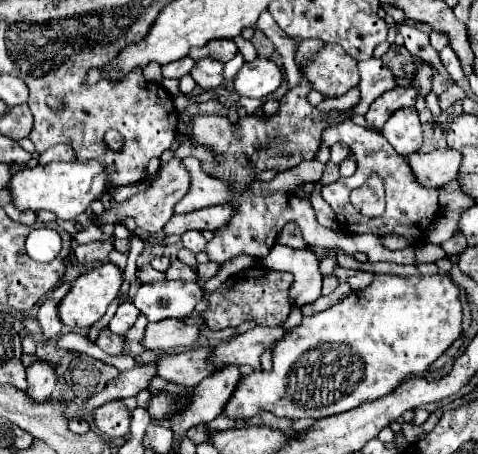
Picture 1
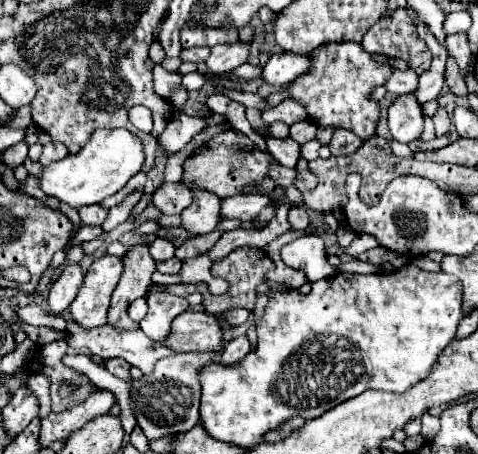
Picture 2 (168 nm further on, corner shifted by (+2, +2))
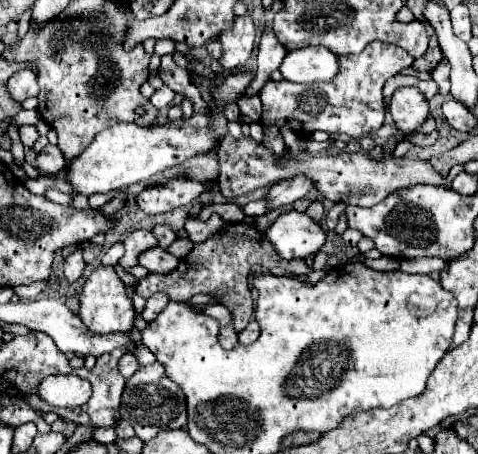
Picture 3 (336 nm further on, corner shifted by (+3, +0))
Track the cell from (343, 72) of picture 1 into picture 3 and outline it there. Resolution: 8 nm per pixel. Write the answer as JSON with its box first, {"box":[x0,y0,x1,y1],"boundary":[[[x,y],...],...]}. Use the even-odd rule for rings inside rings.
{"box":[259,41,413,153],"boundary":[[[373,41],[359,55],[341,55],[339,73],[335,79],[325,83],[295,85],[289,81],[267,81],[259,91],[263,103],[263,145],[271,151],[285,153],[285,143],[277,131],[277,125],[289,125],[295,133],[307,135],[311,131],[324,131],[328,134],[345,133],[351,139],[375,133],[383,125],[385,101],[381,95],[383,83],[401,73],[413,63],[413,57],[397,45]]]}

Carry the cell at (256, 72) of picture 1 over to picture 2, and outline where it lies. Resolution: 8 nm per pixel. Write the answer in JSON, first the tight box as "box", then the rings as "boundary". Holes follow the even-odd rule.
{"box":[262,53,312,87],"boundary":[[[278,53],[272,55],[268,65],[264,67],[264,75],[262,79],[270,85],[276,87],[284,87],[288,83],[292,83],[294,79],[306,75],[310,71],[312,65],[312,57],[310,55],[298,55],[298,53]]]}

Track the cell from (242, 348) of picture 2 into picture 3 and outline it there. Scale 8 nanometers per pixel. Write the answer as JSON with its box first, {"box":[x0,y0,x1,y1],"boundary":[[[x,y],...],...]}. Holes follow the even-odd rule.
{"box":[237,321,259,345],"boundary":[[[251,321],[237,337],[239,337],[239,343],[241,343],[241,345],[251,345],[251,343],[255,343],[257,337],[259,337],[259,325],[257,325],[257,321]]]}

